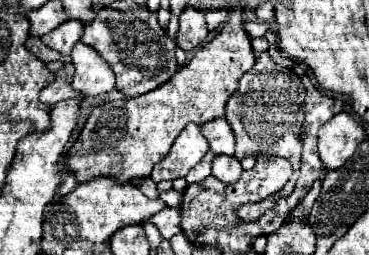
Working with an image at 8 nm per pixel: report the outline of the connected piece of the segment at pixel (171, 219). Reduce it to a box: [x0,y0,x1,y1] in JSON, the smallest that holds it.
[151,207,181,239]

